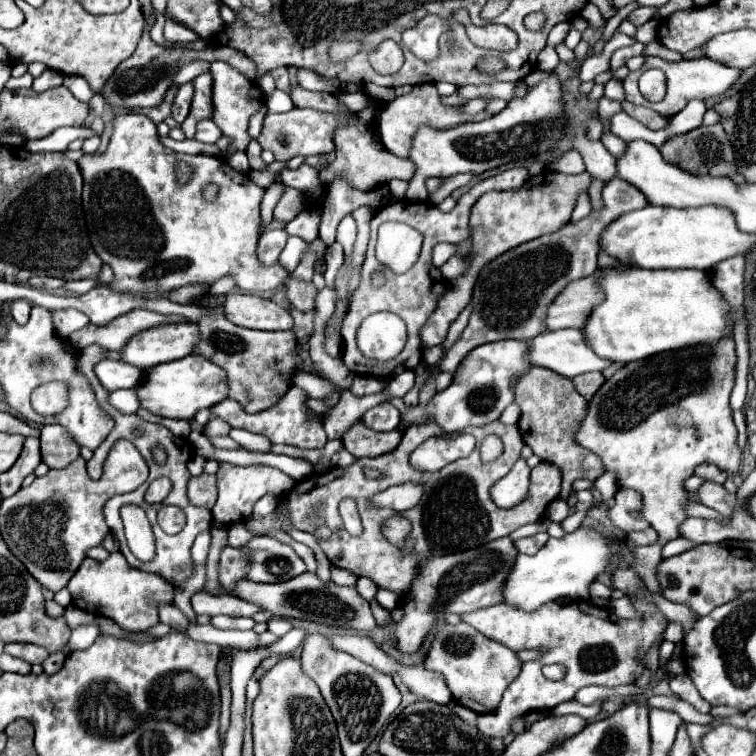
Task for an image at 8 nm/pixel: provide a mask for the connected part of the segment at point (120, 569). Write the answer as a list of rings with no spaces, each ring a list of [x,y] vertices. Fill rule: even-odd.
[[[119,551],[111,553],[109,559],[105,559],[103,563],[95,559],[85,559],[71,577],[67,589],[73,597],[75,607],[109,617],[117,625],[133,633],[155,627],[159,623],[159,605],[171,605],[175,595],[175,589],[167,581],[163,581],[159,575],[133,569]]]

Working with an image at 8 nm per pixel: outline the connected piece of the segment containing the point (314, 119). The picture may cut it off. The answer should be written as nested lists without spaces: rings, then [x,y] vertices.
[[[291,109],[287,113],[275,113],[267,115],[263,123],[263,131],[259,135],[259,145],[263,149],[269,149],[277,161],[287,161],[291,157],[309,157],[309,155],[321,155],[331,153],[335,145],[333,131],[337,127],[337,119],[331,113],[321,113],[315,109]]]

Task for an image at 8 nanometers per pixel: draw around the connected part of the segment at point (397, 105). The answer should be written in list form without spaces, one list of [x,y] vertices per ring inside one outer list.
[[[417,85],[411,93],[397,97],[395,101],[391,101],[383,113],[381,113],[381,121],[379,121],[379,131],[381,131],[381,141],[385,145],[387,151],[391,151],[397,157],[409,157],[409,149],[411,149],[411,141],[413,135],[417,133],[419,127],[431,127],[431,129],[451,129],[463,123],[471,123],[471,121],[483,121],[489,119],[491,115],[487,115],[487,111],[479,111],[477,115],[465,115],[461,111],[459,105],[451,107],[451,105],[443,105],[441,97],[435,89],[435,85]]]

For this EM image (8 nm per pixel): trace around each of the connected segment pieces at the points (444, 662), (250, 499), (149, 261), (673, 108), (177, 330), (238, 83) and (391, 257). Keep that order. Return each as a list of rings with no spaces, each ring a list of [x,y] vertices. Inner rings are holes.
[[[467,623],[439,625],[423,665],[427,669],[443,673],[453,699],[459,705],[463,705],[475,713],[493,711],[497,707],[497,703],[501,701],[501,695],[507,689],[507,685],[519,675],[519,671],[523,667],[523,663],[515,651],[511,651],[509,647],[505,647],[499,641],[487,639],[485,635],[481,635],[479,631],[475,631],[475,627],[471,627]]]
[[[219,463],[219,471],[217,471],[219,499],[213,507],[213,517],[215,517],[215,521],[223,521],[223,523],[243,521],[251,515],[255,501],[261,499],[265,493],[285,495],[287,491],[291,491],[291,487],[295,487],[295,483],[297,483],[295,479],[291,479],[283,471],[269,467],[269,465],[241,467],[241,465],[231,465],[231,463]]]
[[[123,113],[113,117],[113,135],[103,155],[87,155],[79,161],[83,173],[83,207],[89,227],[93,249],[103,263],[115,271],[115,291],[127,291],[135,295],[145,293],[169,293],[183,285],[207,283],[213,285],[225,275],[235,275],[235,287],[243,293],[269,293],[281,287],[287,279],[287,269],[279,263],[265,267],[257,259],[257,243],[261,237],[261,199],[265,189],[255,185],[247,175],[241,175],[225,163],[221,157],[185,155],[175,153],[159,143],[157,125],[141,113]],[[185,161],[193,165],[193,179],[177,187],[175,163]],[[207,183],[217,183],[221,195],[205,203],[201,189]]]
[[[649,57],[647,63],[639,69],[639,71],[631,71],[629,77],[623,81],[625,85],[625,93],[627,93],[627,101],[635,103],[635,105],[643,105],[643,107],[651,107],[655,113],[659,113],[661,117],[669,119],[673,115],[677,115],[691,99],[715,99],[715,97],[721,97],[725,91],[729,91],[741,77],[741,69],[733,69],[733,67],[727,67],[723,63],[717,63],[713,59],[689,59],[689,61],[679,61],[679,63],[669,63],[665,59],[659,59],[659,57]],[[647,69],[661,69],[665,75],[667,75],[667,95],[661,103],[647,103],[647,99],[643,99],[643,95],[639,93],[637,89],[637,79],[641,77],[643,71]]]
[[[179,323],[179,325],[161,325],[147,329],[135,335],[123,353],[123,361],[137,367],[155,367],[167,361],[175,361],[195,353],[199,345],[199,327],[197,323]]]
[[[213,61],[211,63],[211,75],[213,75],[213,121],[223,131],[223,135],[233,139],[231,149],[223,153],[223,157],[229,157],[235,151],[245,151],[247,149],[247,143],[251,141],[251,137],[247,133],[249,119],[265,103],[265,97],[263,97],[261,87],[255,81],[243,77],[239,71],[229,67],[225,61]]]
[[[387,221],[379,227],[377,259],[395,273],[409,271],[421,251],[423,235],[405,223]]]

